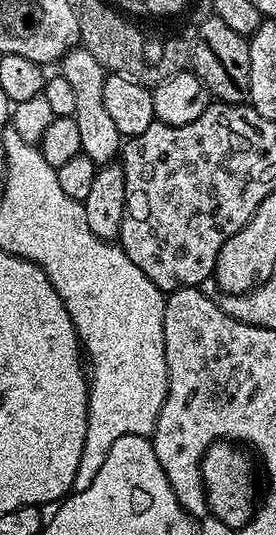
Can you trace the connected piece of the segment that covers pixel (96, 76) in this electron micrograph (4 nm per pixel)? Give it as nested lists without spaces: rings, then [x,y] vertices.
[[[80,44],[64,55],[58,66],[58,73],[69,82],[75,93],[74,117],[82,140],[80,153],[90,156],[97,167],[117,161],[122,150],[122,135],[114,125],[114,120],[107,115],[106,106],[102,104],[102,88],[106,77],[102,64],[98,64],[98,60],[94,60],[94,56],[90,56],[85,46]]]

